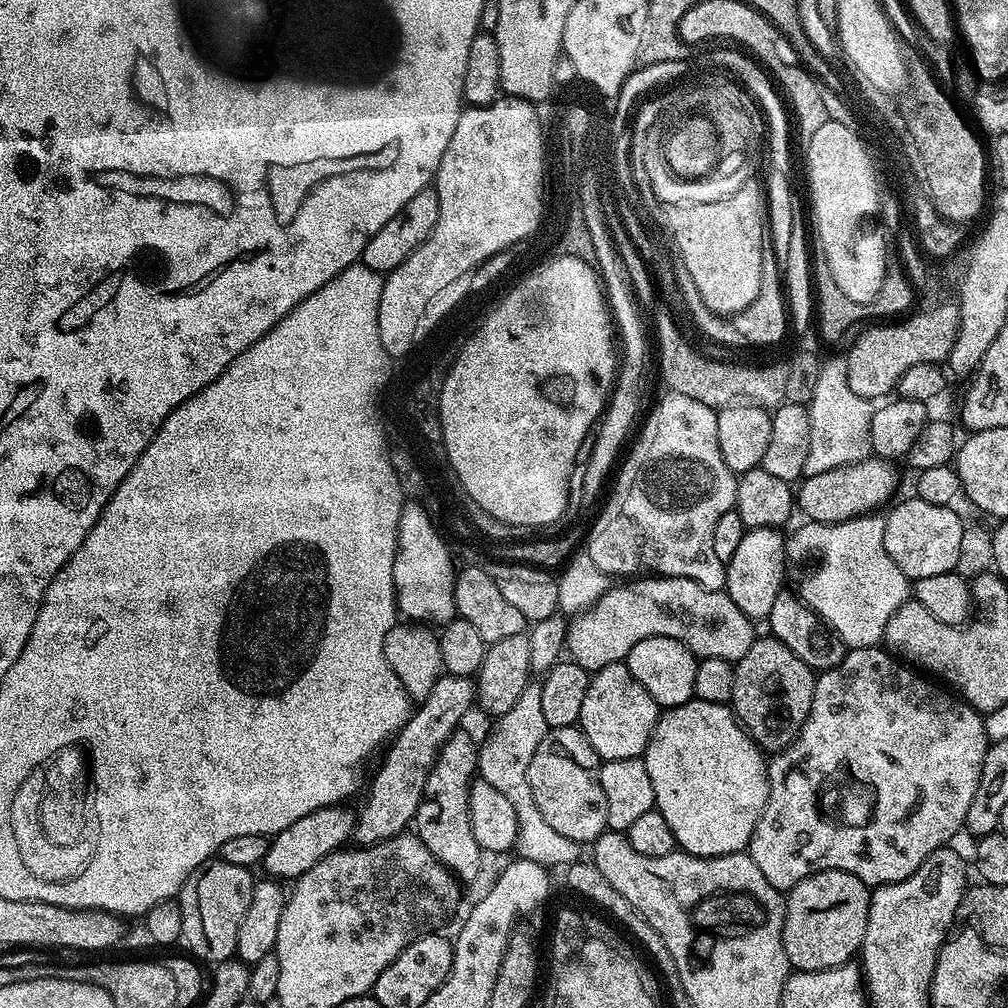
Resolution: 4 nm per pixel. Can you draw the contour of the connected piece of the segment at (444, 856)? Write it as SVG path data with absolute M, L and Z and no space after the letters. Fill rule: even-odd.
M457 730L442 746L426 778L426 799L418 806L414 821L415 835L461 882L475 881L480 870L482 850L470 828L470 786L476 772L476 744L465 730Z

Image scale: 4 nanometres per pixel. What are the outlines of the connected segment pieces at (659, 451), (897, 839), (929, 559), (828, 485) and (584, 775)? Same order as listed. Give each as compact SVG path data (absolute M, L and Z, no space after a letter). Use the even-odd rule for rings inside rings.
M665 391L664 397L652 408L652 413L644 420L644 429L640 432L640 437L636 440L636 445L628 452L628 457L619 465L620 473L616 476L616 489L608 496L608 501L604 504L604 509L592 520L586 533L586 551L590 554L590 559L594 561L594 566L602 570L610 578L636 578L641 574L651 574L653 576L677 576L678 578L690 578L706 590L721 591L726 582L726 566L714 555L714 526L718 523L718 518L722 514L733 511L736 507L736 482L737 473L722 462L722 450L718 446L718 418L717 409L706 406L702 402L694 402L694 398L686 398L686 394Z
M880 646L845 651L837 668L825 668L817 675L814 702L810 702L810 714L796 736L796 741L767 761L768 801L746 849L754 866L762 870L762 875L765 876L766 882L770 882L770 886L787 890L802 882L802 878L806 878L810 873L822 870L846 870L846 874L854 874L854 878L869 886L897 884L910 878L910 874L914 874L914 870L918 870L918 866L922 866L922 862L926 862L926 858L930 858L934 850L951 845L952 839L959 832L961 834L965 827L968 807L978 788L983 758L986 757L990 745L984 729L984 716L947 687L939 683L928 685L923 678L925 679L915 667L894 658L891 651Z
M918 498L893 503L884 516L886 554L898 562L909 581L931 578L933 574L957 571L960 551L964 548L964 524L952 506L934 506ZM893 507L893 508L892 508ZM892 508L892 509L891 509Z
M869 458L846 466L838 466L834 470L822 470L822 474L804 476L794 488L795 507L798 509L799 515L800 512L804 515L805 521L813 524L837 524L838 522L846 522L855 516L875 513L879 509L876 507L884 503L887 505L893 499L891 496L896 492L896 472L892 468L895 467L887 460Z
M579 727L549 728L542 738L538 750L534 750L534 758L530 758L530 794L534 794L534 806L538 806L542 818L550 822L550 827L558 830L562 838L570 838L575 844L581 846L591 845L604 832L609 831L606 818L606 794L602 794L602 782L600 781L601 759L590 746L590 742L584 737Z

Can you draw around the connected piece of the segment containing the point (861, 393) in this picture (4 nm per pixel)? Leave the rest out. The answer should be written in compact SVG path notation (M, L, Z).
M959 303L940 304L929 312L915 312L895 322L877 323L880 324L877 328L864 328L848 349L850 390L854 390L858 398L879 401L895 389L898 378L902 378L910 366L918 366L918 362L943 365L947 361L960 325Z

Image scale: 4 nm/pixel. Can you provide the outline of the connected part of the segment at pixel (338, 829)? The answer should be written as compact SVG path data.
M338 803L322 810L314 810L314 814L298 818L298 822L286 826L286 830L271 837L262 863L263 870L268 871L265 873L269 877L292 882L296 877L306 874L306 870L310 870L310 866L317 864L322 858L345 847L352 840L352 831L356 829L357 813L344 807L343 803Z

